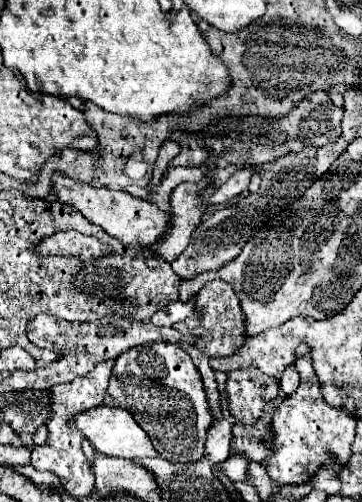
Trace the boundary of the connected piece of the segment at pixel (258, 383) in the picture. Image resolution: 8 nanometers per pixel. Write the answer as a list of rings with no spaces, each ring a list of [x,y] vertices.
[[[256,366],[230,370],[226,380],[226,396],[230,414],[244,426],[254,426],[262,418],[262,408],[280,392],[280,380],[262,374]]]

